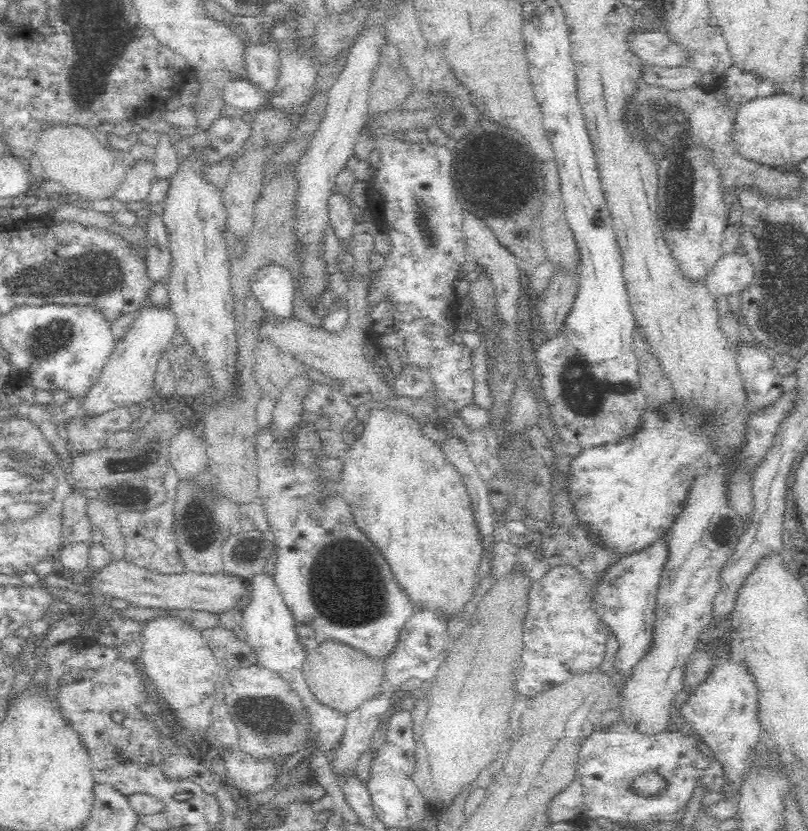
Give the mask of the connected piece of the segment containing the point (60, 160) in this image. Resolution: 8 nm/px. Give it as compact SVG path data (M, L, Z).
M76 125L54 127L38 136L37 146L35 155L44 166L46 176L62 184L62 190L74 200L86 203L114 198L114 193L126 180L129 169L126 158L113 152L109 146L103 146L90 128Z

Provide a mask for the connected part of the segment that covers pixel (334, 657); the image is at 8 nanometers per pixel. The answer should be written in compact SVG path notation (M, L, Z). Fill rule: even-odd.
M326 642L307 649L303 662L303 675L308 688L314 692L316 700L324 706L348 714L381 693L382 676L385 667L382 663L366 659L366 655L344 644Z

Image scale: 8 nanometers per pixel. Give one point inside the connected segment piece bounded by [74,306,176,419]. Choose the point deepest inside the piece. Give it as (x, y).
(128, 377)

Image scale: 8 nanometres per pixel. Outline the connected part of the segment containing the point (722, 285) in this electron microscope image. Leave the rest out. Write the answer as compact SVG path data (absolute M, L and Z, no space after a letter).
M737 251L730 256L722 255L702 283L708 295L716 300L728 294L741 293L750 282L752 263L746 254Z

